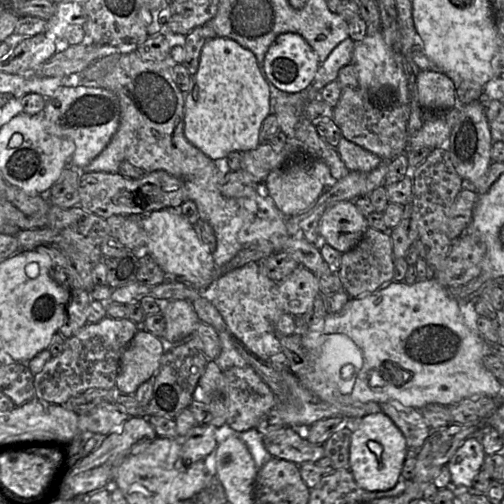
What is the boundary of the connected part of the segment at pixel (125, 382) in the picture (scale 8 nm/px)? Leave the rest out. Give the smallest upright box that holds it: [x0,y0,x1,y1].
[116,329,167,394]

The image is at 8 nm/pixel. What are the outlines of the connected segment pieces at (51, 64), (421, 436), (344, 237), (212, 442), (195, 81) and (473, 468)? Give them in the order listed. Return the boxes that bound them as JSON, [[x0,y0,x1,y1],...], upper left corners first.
[[29,41,119,77],[381,403,431,449],[318,200,367,253],[179,425,217,460],[184,36,271,160],[447,437,485,489]]

